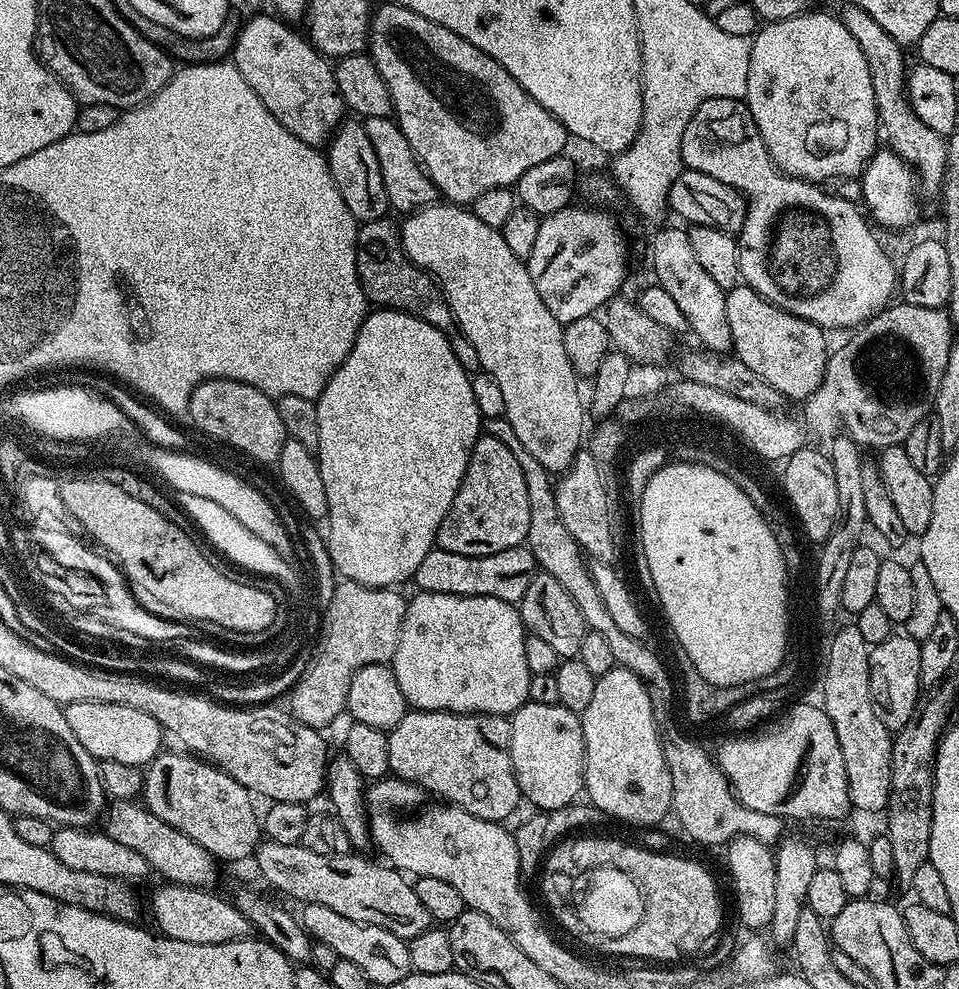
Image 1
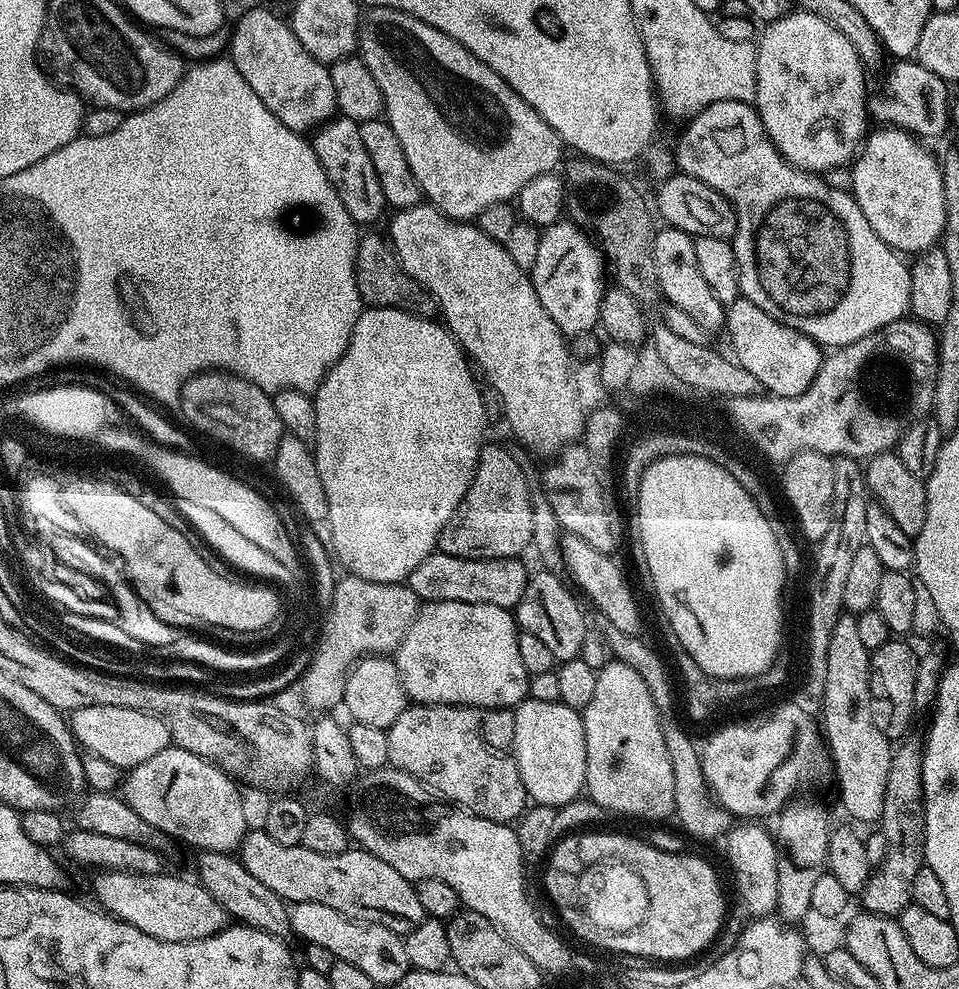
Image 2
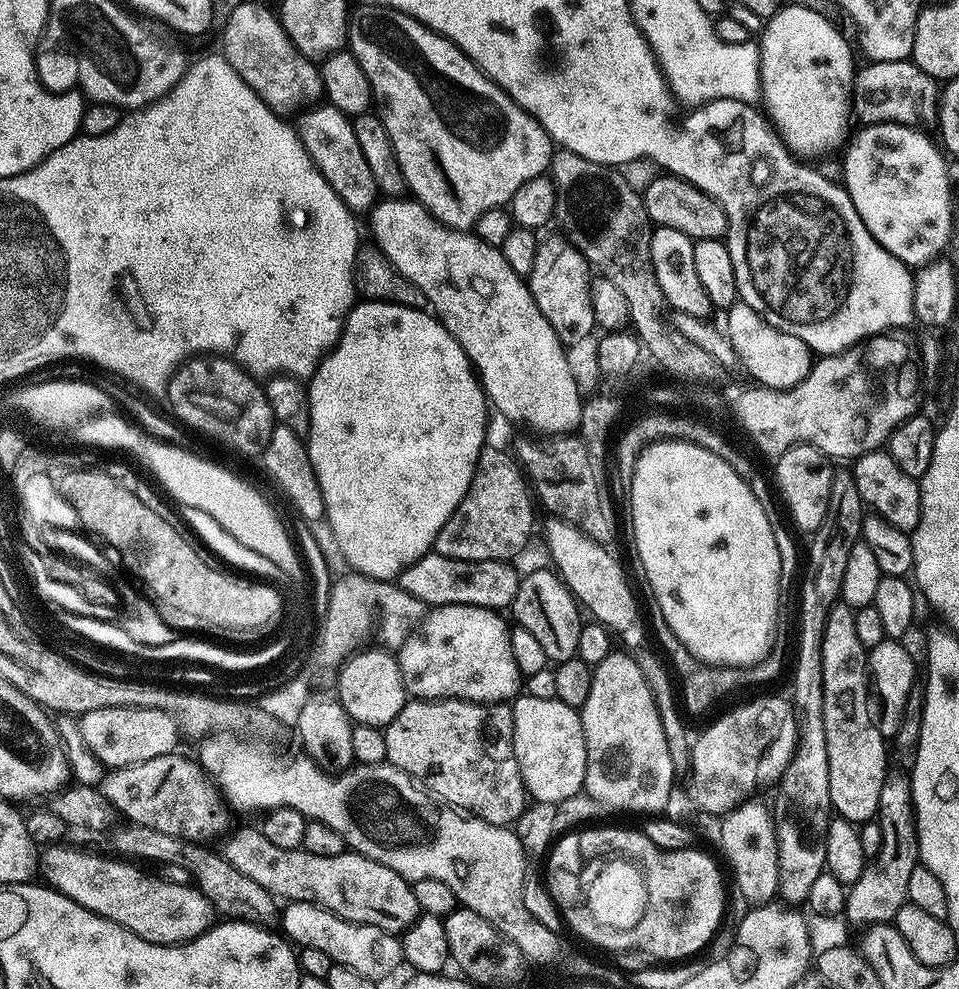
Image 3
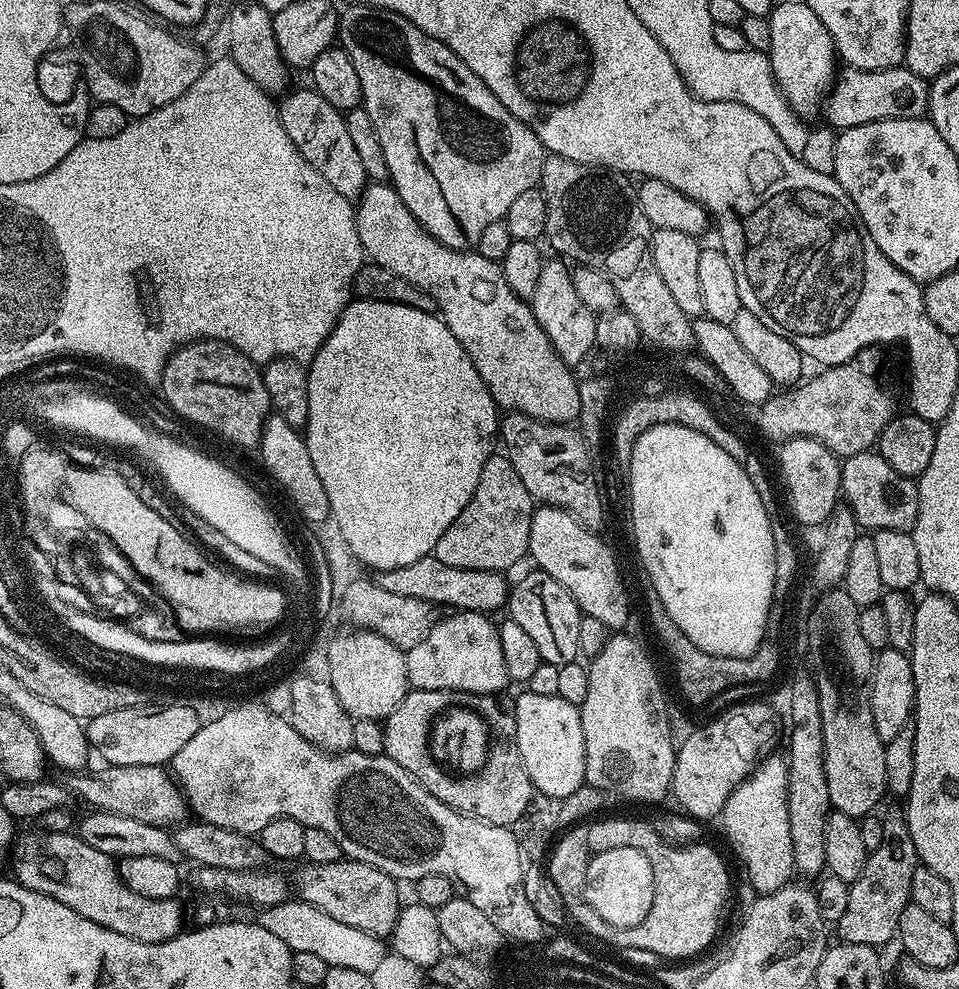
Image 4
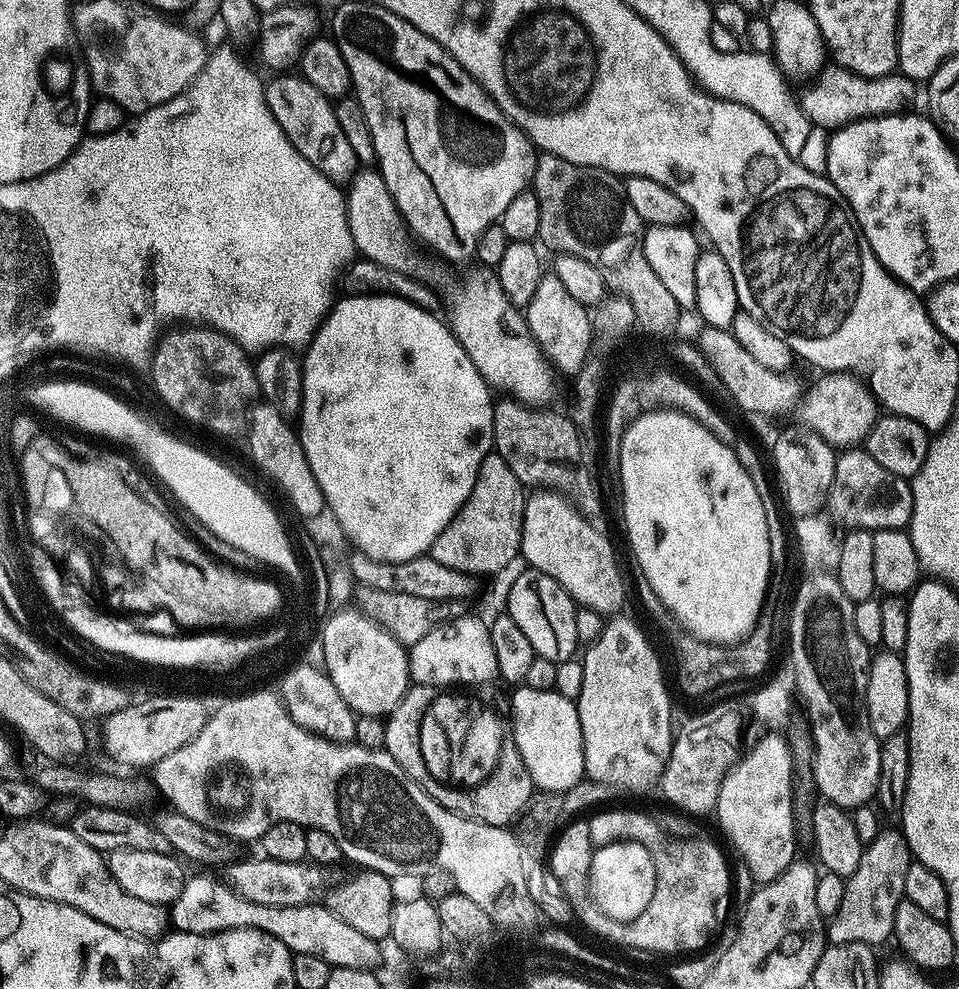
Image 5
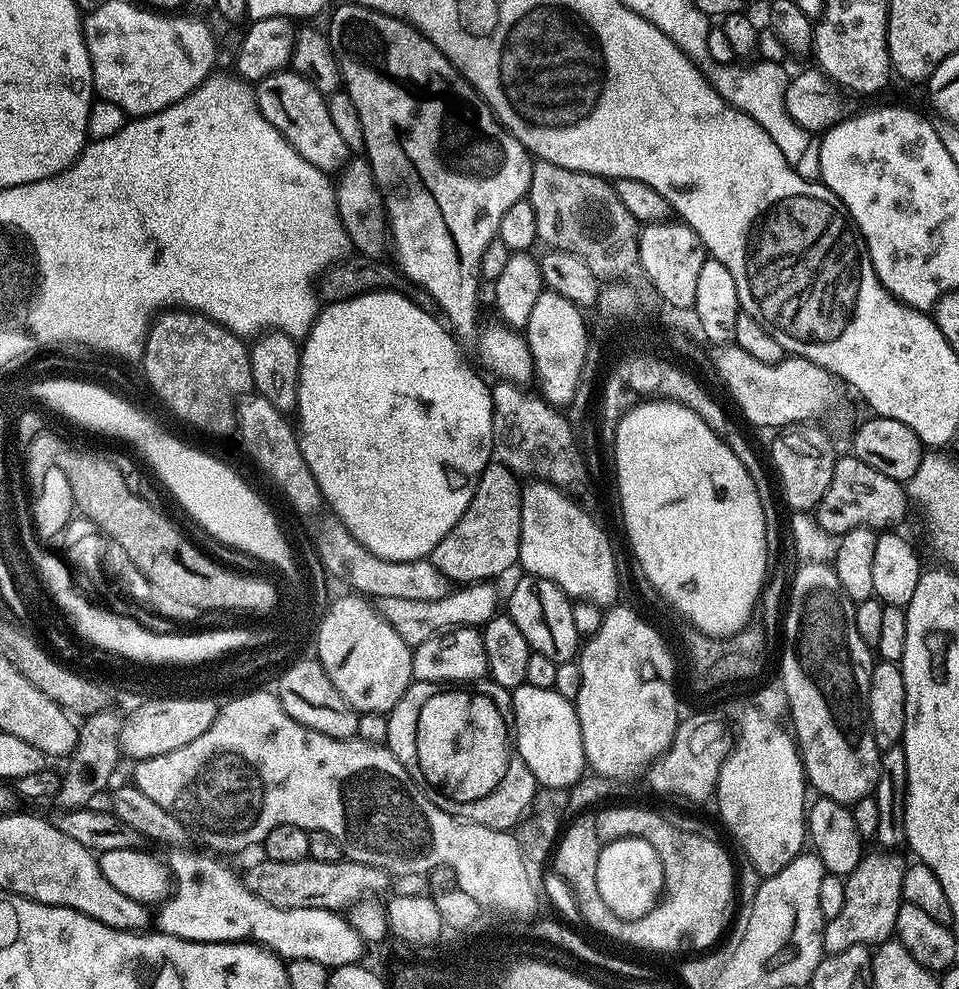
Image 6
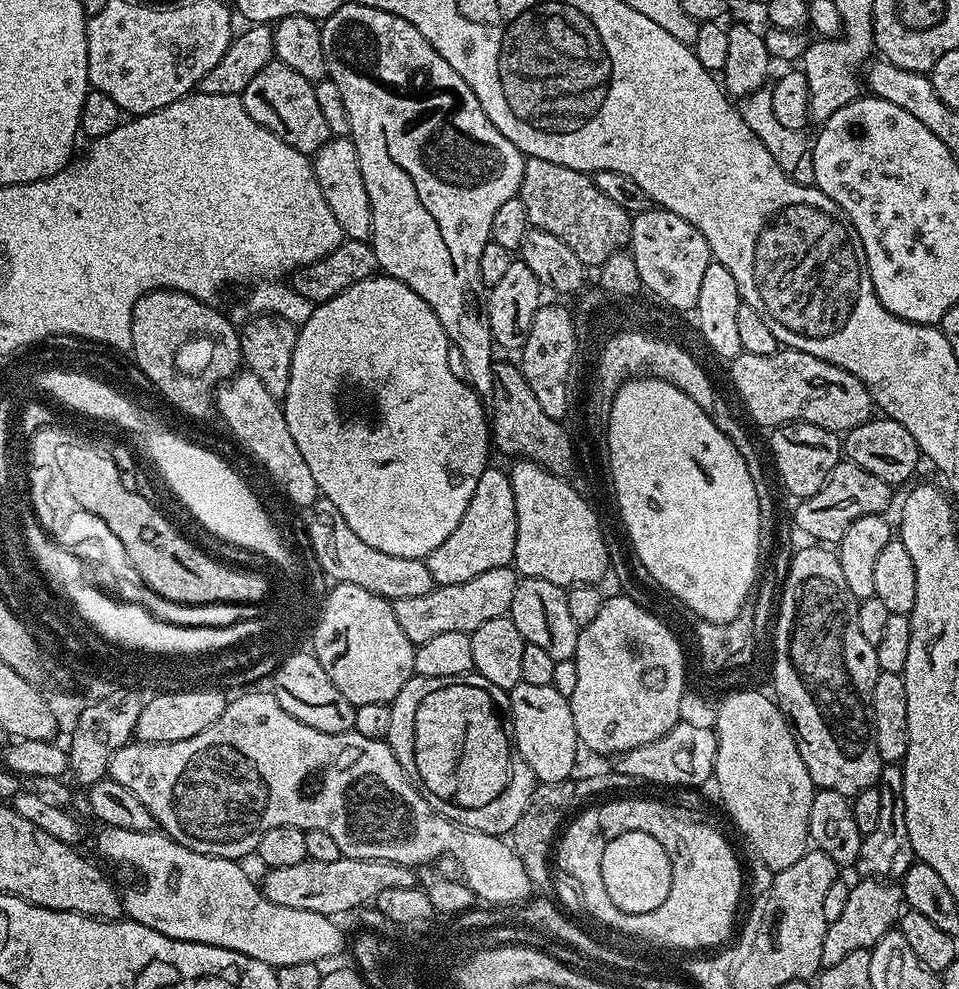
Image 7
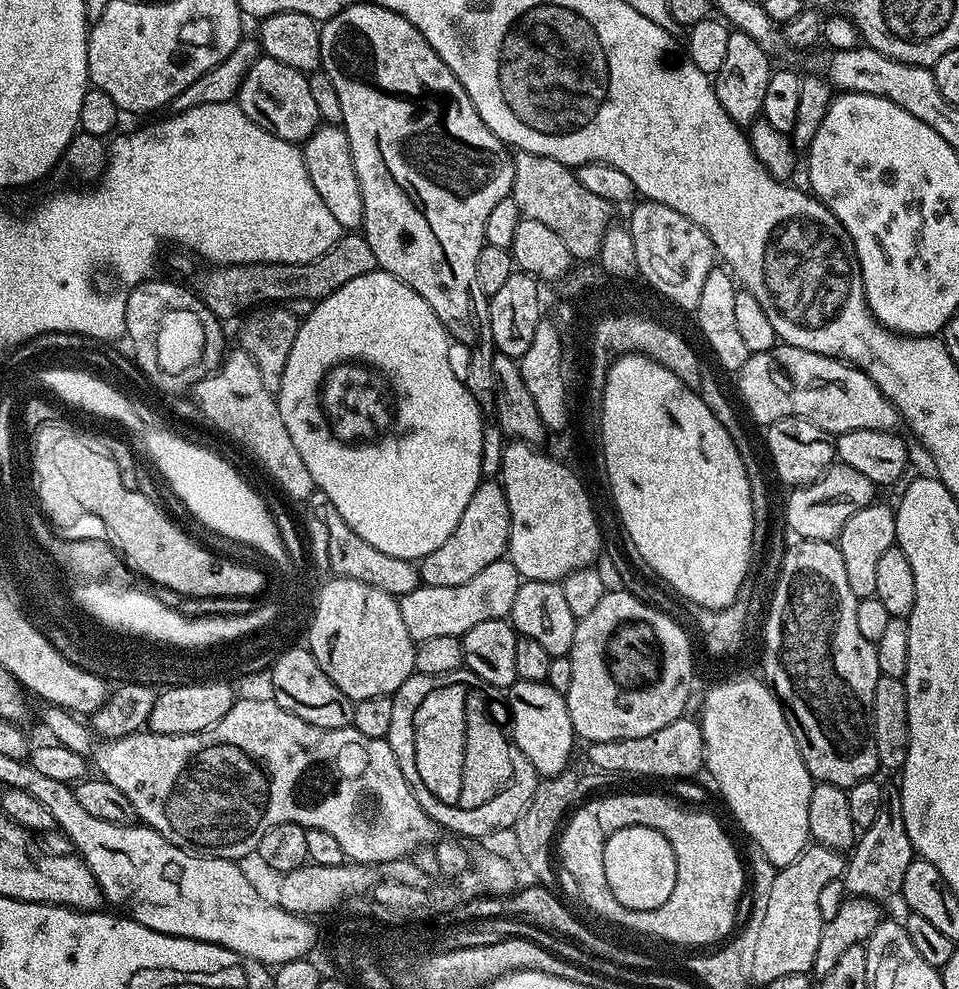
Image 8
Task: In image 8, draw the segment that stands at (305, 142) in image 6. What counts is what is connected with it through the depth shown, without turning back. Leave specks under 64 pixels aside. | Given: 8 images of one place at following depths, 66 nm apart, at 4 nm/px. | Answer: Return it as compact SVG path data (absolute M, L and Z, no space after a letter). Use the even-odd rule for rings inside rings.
M263 54L250 66L240 87L238 103L246 118L262 126L262 130L297 146L309 140L322 124L318 106L310 95L308 76L294 70L294 66L286 66L286 62L278 62L278 58Z

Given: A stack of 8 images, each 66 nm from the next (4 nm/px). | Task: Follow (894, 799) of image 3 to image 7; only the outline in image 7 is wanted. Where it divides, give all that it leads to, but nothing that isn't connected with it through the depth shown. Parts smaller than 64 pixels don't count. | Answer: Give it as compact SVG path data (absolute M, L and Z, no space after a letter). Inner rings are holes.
M860 878L849 887L846 907L842 909L842 918L828 926L826 938L822 942L822 966L829 968L842 962L850 950L871 949L886 933L897 927L902 915L902 892L895 883L877 878Z

